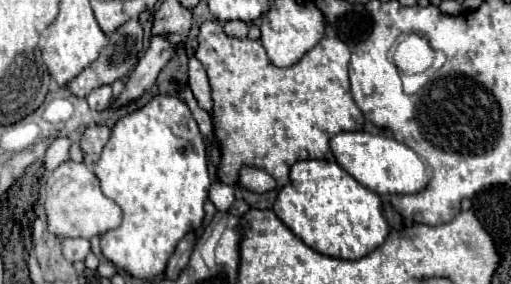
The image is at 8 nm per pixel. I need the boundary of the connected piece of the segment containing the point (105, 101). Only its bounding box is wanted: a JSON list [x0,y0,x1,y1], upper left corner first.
[87,86,111,112]

